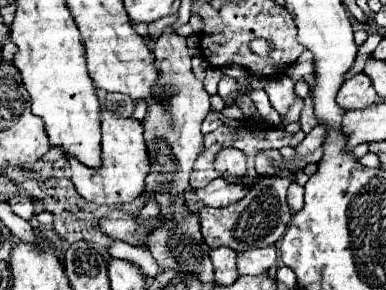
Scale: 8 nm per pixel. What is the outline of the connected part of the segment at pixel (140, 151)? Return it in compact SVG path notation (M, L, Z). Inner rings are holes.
M106 105L100 107L102 117L102 165L98 169L90 169L84 163L78 163L78 159L70 159L72 169L72 183L76 191L90 203L98 205L116 205L116 203L130 203L144 191L144 179L150 171L148 153L142 137L142 123L132 117L120 117L106 109Z

